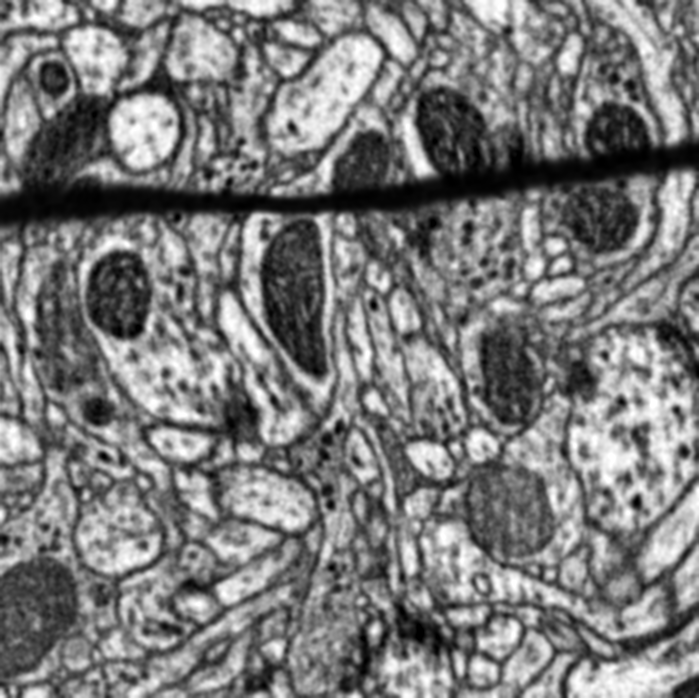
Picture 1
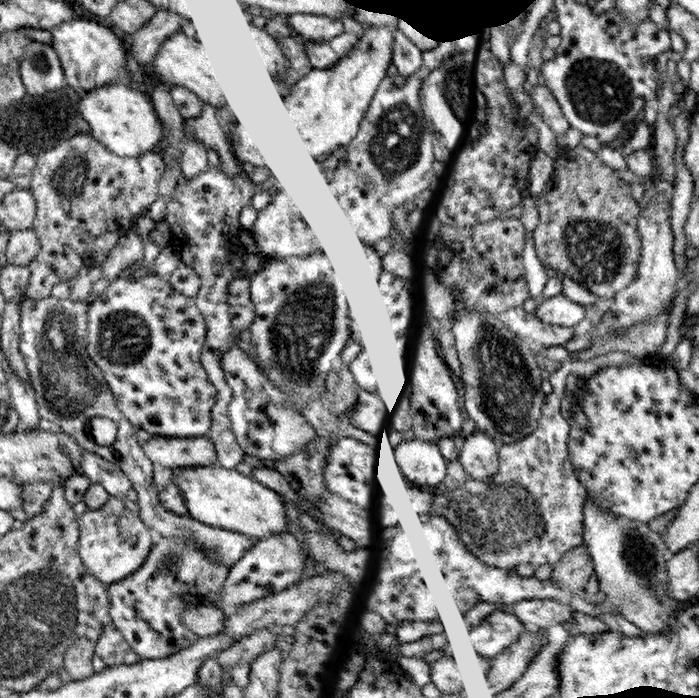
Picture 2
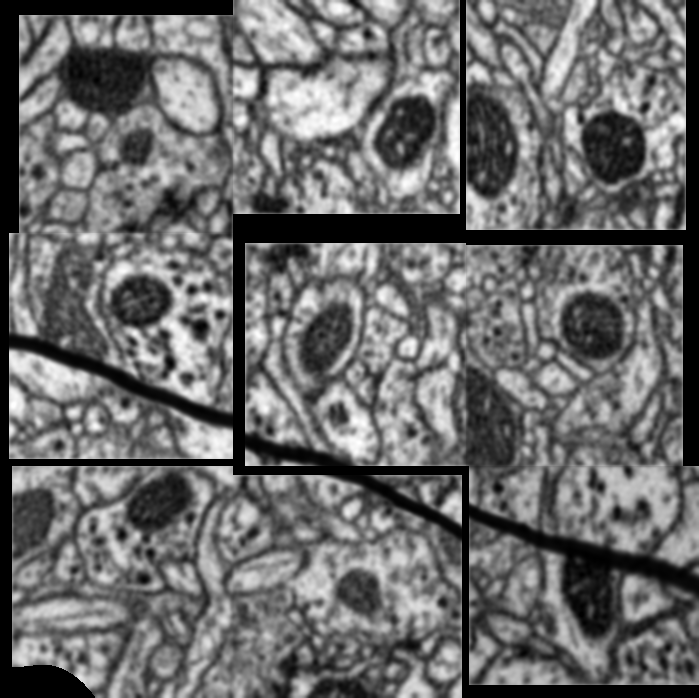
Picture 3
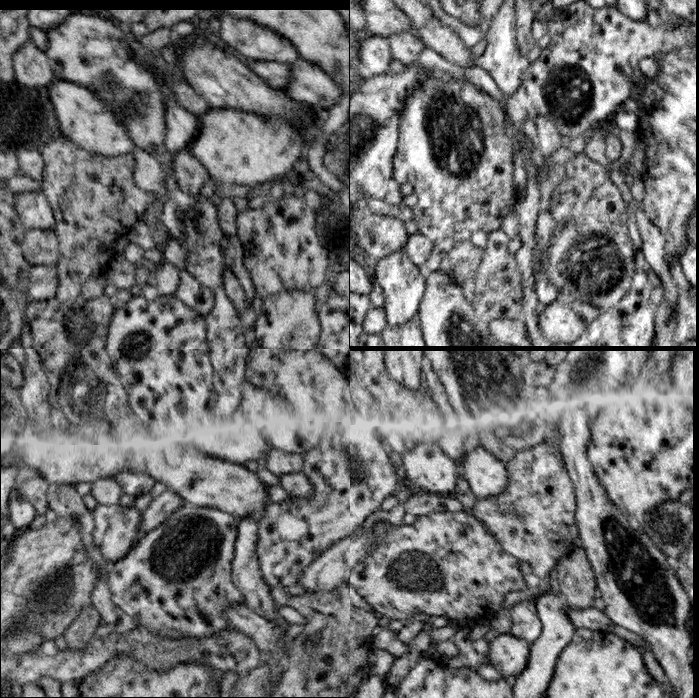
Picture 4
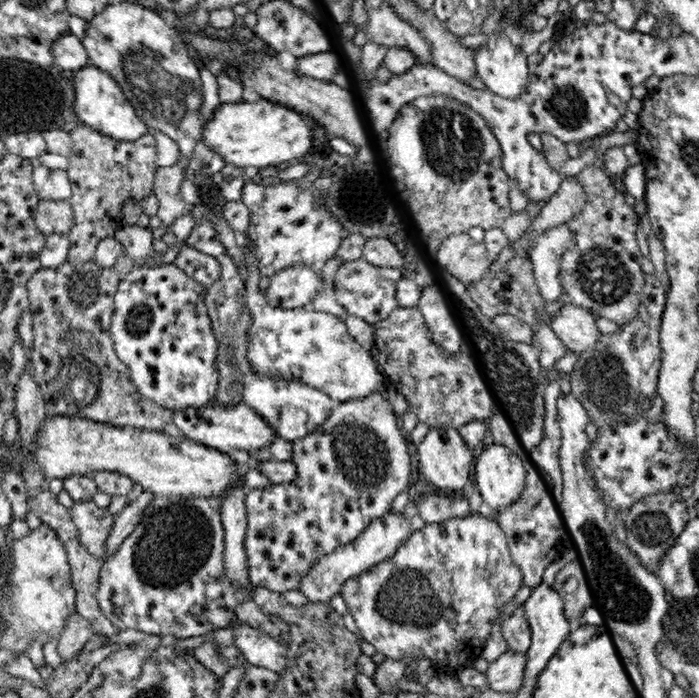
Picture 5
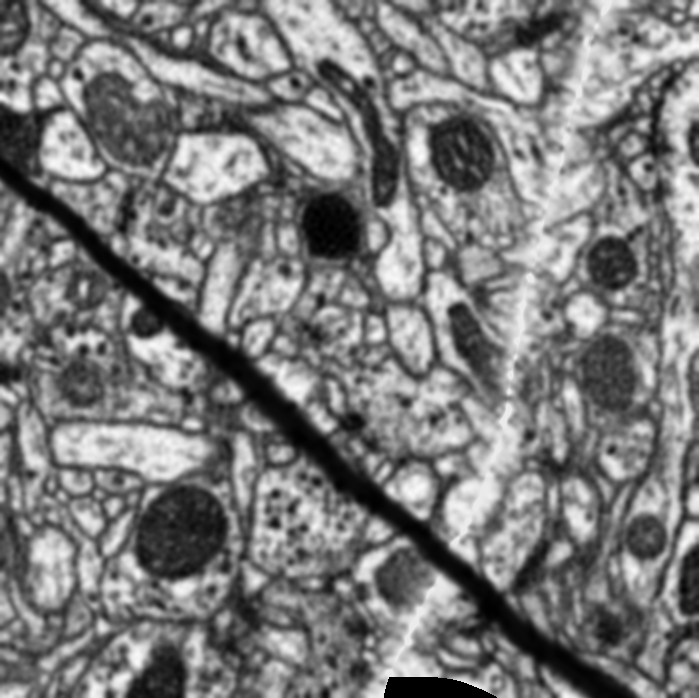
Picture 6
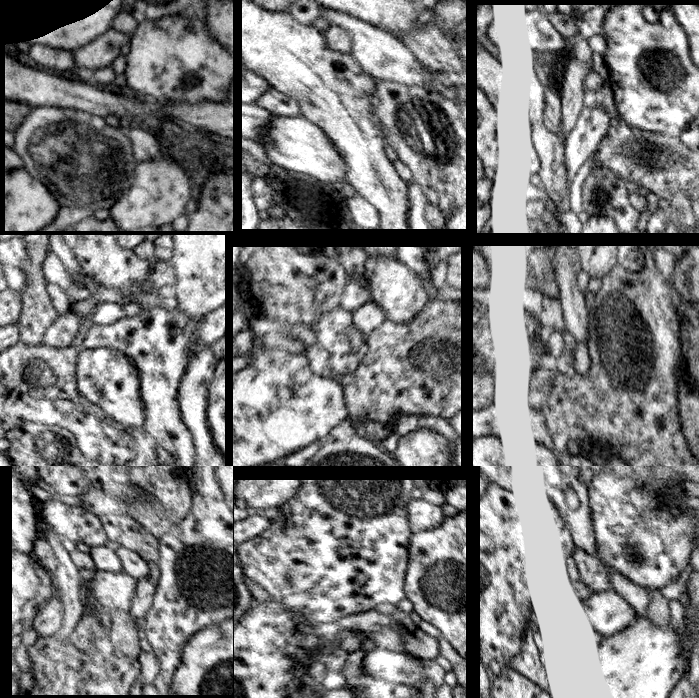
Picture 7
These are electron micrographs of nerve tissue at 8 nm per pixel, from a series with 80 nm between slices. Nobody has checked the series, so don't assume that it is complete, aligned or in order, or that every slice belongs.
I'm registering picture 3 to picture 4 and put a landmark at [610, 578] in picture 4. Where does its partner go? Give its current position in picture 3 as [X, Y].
[555, 589]

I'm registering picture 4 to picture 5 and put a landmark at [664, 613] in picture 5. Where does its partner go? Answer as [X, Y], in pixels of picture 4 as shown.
[687, 617]

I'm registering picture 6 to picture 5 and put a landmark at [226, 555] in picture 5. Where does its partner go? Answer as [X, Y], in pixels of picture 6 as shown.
[238, 543]

